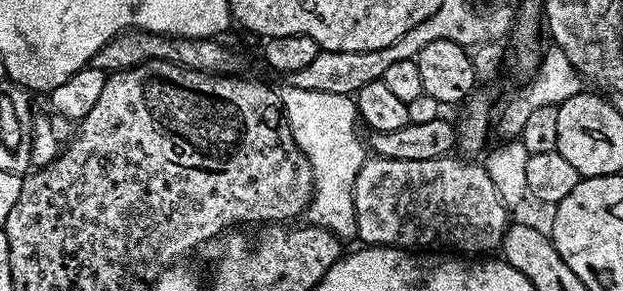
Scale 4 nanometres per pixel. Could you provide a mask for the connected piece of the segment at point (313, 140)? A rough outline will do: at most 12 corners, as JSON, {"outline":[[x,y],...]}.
{"outline":[[280,93],[314,177],[305,221],[357,239],[368,157],[348,94]]}

